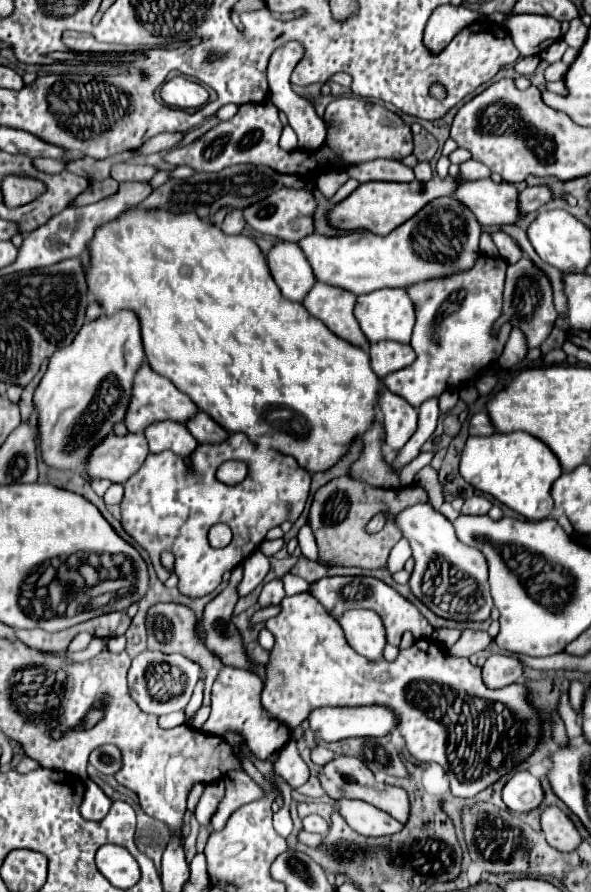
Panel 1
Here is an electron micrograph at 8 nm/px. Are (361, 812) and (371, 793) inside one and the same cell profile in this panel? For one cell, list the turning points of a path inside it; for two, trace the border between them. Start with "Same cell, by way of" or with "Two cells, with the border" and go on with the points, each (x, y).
Two cells, with the border (336, 802), (345, 798), (359, 799), (391, 815)

